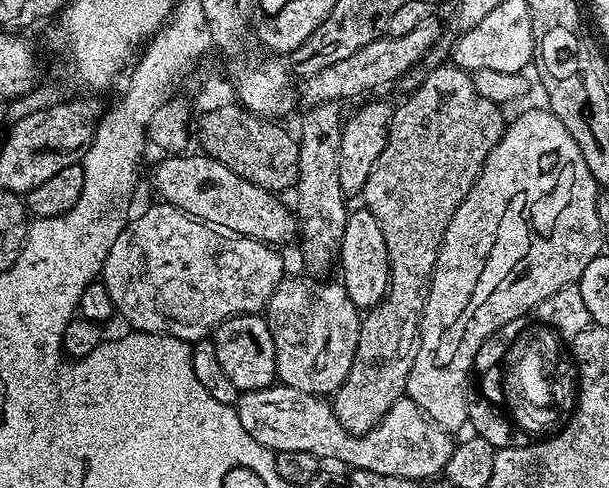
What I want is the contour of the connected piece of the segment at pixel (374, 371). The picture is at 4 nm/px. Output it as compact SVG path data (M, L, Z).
M433 66L425 81L401 105L396 105L387 146L383 146L383 154L379 154L379 162L375 162L371 178L365 183L364 207L375 214L375 222L379 222L379 230L383 230L383 242L387 242L389 289L380 304L364 313L355 362L351 362L348 378L331 400L333 412L345 431L356 436L371 431L387 410L406 395L407 378L411 374L413 353L417 350L421 330L421 315L445 231L507 127L507 116L501 113L504 111L475 90L470 73L456 66L441 67L445 66Z

